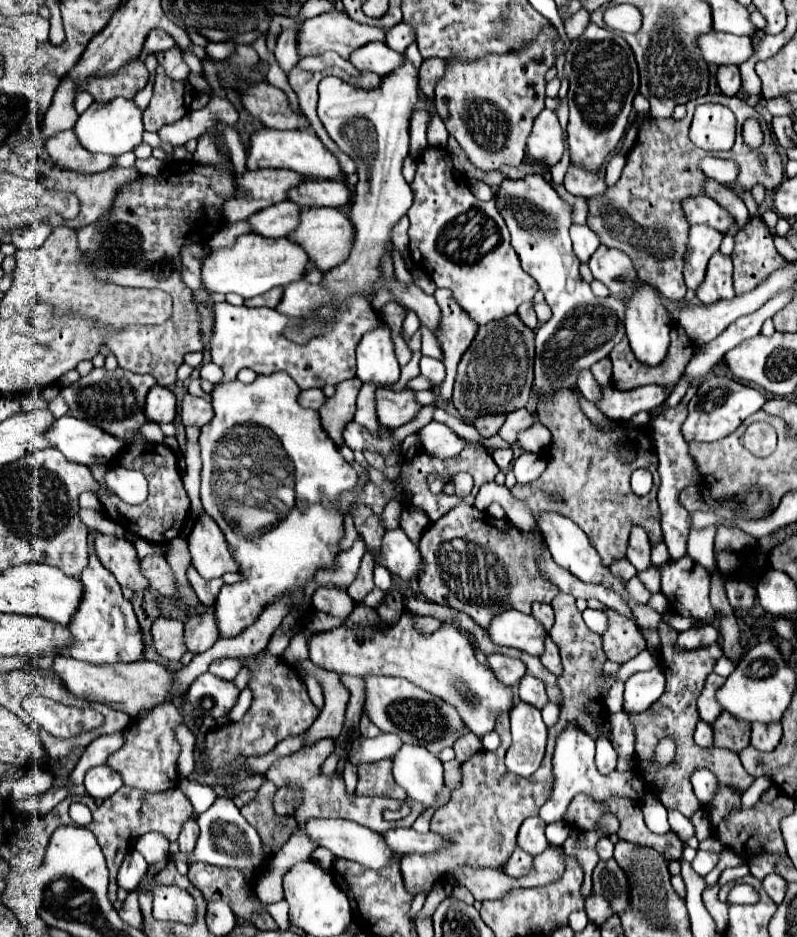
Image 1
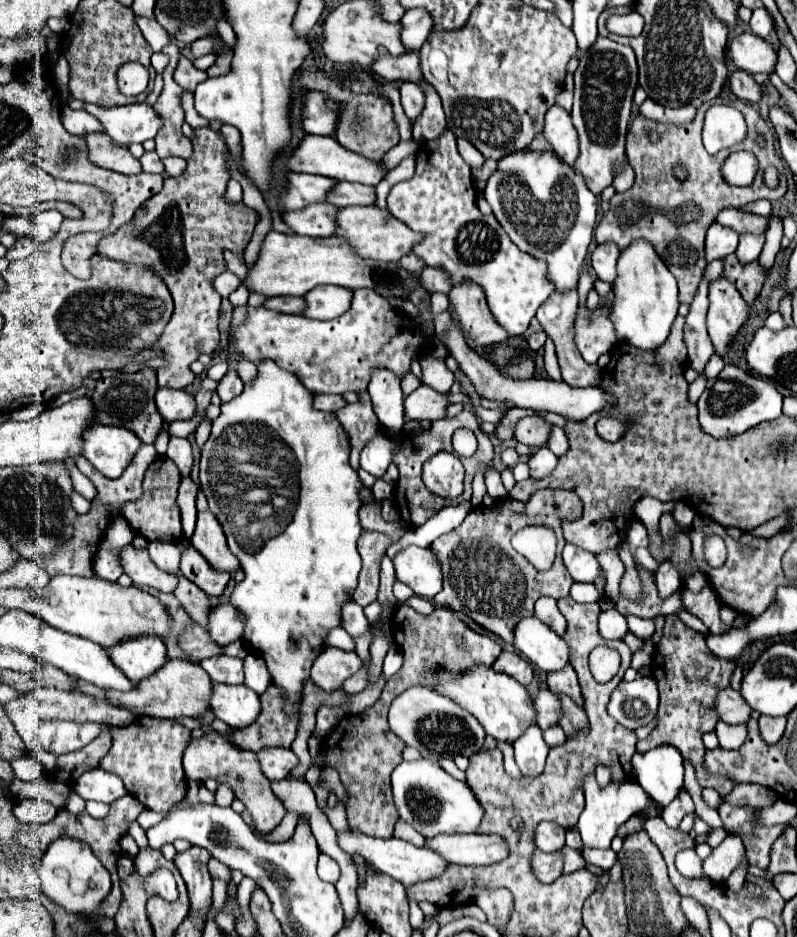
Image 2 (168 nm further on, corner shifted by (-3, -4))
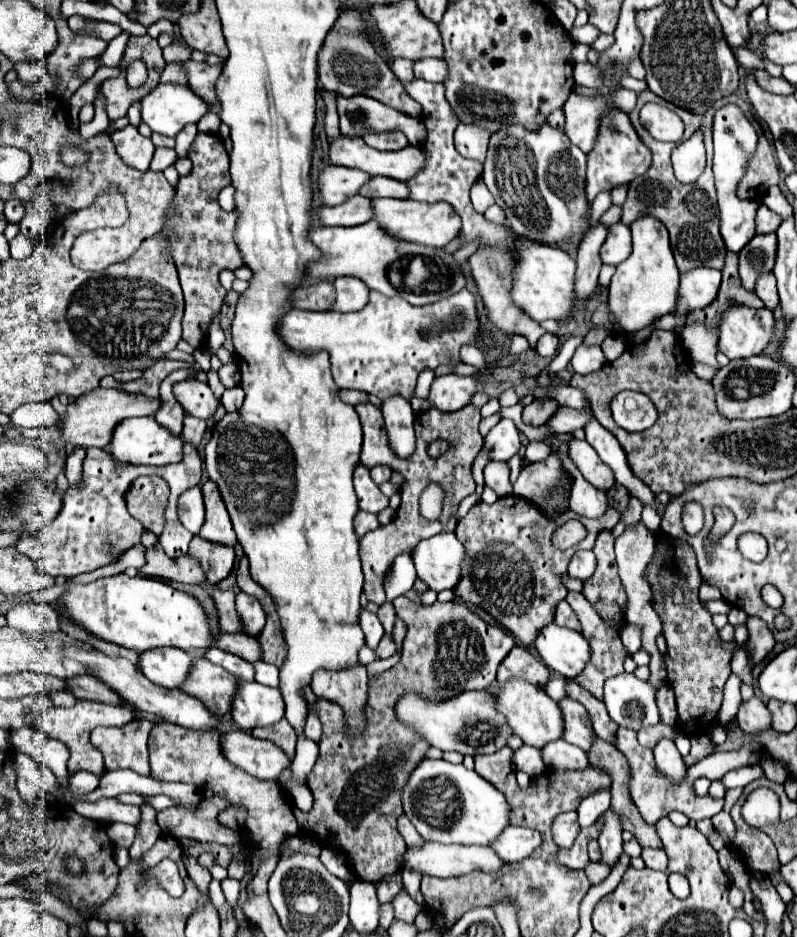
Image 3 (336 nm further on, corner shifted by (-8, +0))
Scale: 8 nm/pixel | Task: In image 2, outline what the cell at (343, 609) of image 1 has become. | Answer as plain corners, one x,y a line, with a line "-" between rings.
346,601
342,605
340,613
342,613
342,627
350,633
350,637
358,637
358,635
362,635
370,627
362,607
356,601
350,601
350,603

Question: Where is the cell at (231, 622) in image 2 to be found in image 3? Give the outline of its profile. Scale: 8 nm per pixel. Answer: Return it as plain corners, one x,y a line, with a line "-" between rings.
239,593
237,595
237,611
243,619
243,625
245,625
245,631
249,635
259,635
261,629
265,627
265,611
261,607
261,603
253,597
253,595
247,595
247,593

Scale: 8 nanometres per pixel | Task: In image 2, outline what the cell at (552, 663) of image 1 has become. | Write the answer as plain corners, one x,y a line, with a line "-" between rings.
570,663
564,669
560,669
560,671
548,673
548,689
552,693
564,693
564,695
572,697
578,705
582,705
582,695
580,695
576,671
572,669

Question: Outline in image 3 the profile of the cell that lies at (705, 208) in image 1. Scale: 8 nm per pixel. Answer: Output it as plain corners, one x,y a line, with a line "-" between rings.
761,205
757,209
755,223
757,223
757,233
773,233
779,227
781,217
777,213
773,213
767,205

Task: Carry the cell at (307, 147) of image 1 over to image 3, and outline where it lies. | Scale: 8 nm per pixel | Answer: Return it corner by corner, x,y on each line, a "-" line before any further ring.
339,137
329,145
329,159
333,165
343,165
343,167
353,167
353,169
361,169
369,175
383,175
383,177
391,177
391,179
399,179
399,181
409,181
413,175
417,175
423,167
425,167
425,155
421,147
405,147
401,151
393,151
393,153
383,153
383,151
375,151
371,147
367,147
363,143
361,137

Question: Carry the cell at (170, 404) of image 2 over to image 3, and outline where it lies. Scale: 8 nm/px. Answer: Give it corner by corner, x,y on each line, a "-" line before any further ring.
187,379
187,381
177,383
173,391
187,415
193,415
199,419
211,419
219,407
219,399
213,395
209,385
203,381

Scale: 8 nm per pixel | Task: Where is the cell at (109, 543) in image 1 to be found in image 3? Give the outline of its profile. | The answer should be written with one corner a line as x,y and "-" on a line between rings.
161,545
147,549
147,565
141,569
143,575
163,579
169,583
205,583
205,571
199,565
199,559
189,553
177,559
165,555

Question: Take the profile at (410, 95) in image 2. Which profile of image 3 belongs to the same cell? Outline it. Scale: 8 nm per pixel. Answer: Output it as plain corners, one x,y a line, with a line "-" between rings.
395,59
391,69
397,75
397,79
407,81
407,79
413,79
413,63
415,61
411,61
411,59

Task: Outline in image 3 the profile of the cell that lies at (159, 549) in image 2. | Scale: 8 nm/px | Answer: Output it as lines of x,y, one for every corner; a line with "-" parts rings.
187,443
185,457
179,465
167,465
167,467
147,467
147,465
129,465
129,463
117,463
111,459
111,455
105,449
91,447
87,449
87,457
83,461
83,483
75,489
69,487
63,495
63,507
57,513
57,517
45,525
39,533
21,537
15,545
15,549
23,555
27,555
31,561
35,561
45,573
57,577
75,577
81,573
91,573
99,567
113,565
117,559
131,549
133,545
140,543
142,525
127,513
125,507
125,493
131,485
131,481
139,475
159,475
163,477
169,487
169,505
165,511
165,531
159,537
161,547
169,557
179,557
187,553
189,541
193,535
181,525
177,519
177,499
183,491
189,487
199,485
201,481
201,457
195,447

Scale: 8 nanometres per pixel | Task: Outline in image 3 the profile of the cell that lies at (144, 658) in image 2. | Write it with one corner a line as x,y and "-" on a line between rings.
161,647
141,653
143,675
159,687
179,689
189,675
193,657
175,647

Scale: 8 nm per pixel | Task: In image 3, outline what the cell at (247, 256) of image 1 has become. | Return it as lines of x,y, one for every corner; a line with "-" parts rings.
369,221
363,225
355,225
355,227
321,227
315,229
311,233
311,241
317,243
317,247
325,253
325,257
317,263
311,263
307,269
307,277
309,279
325,279
325,277
341,277
341,275
351,275
357,277
361,281
367,283
369,289
375,289
387,297
395,297
401,295
405,297
409,303
413,305
427,305
433,301
439,301
445,297
445,293
437,291
435,287
425,287
423,291
419,291
417,295
411,291
399,291
397,287
391,285
389,281
389,267
403,259
407,253
435,253
437,249
431,247
423,247
417,243
403,243
403,239
395,239
391,233
387,233
377,221

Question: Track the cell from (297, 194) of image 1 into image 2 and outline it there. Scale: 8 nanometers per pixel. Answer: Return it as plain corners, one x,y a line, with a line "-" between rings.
338,181
326,195
326,203
332,203
336,207
372,205
374,201
376,201
374,187
366,187
366,185
358,185
350,181

